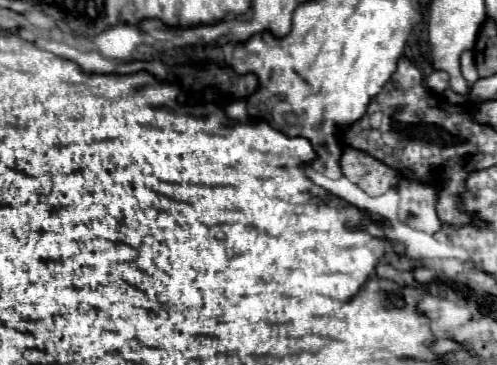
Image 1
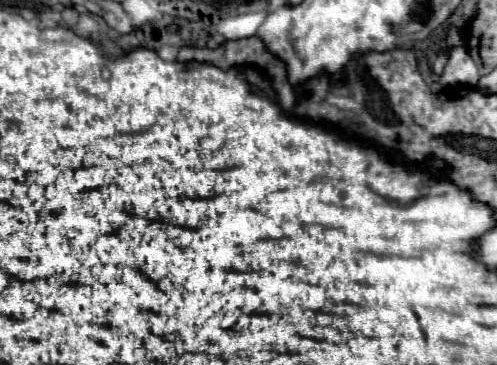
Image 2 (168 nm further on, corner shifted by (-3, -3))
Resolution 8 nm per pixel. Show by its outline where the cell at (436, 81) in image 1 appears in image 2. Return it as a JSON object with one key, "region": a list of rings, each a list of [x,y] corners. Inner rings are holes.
{"region":[[[456,47],[450,51],[450,61],[444,67],[444,73],[440,75],[440,85],[442,87],[456,87],[456,85],[466,85],[474,87],[480,79],[480,73],[476,69],[476,63],[468,55],[464,47]]]}

